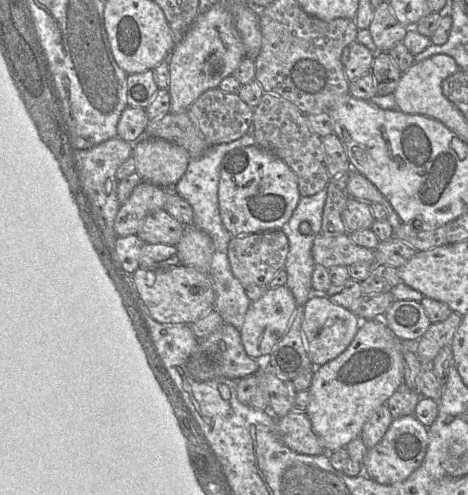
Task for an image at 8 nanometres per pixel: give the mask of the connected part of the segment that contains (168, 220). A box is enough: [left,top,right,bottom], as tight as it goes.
[137,208,185,245]

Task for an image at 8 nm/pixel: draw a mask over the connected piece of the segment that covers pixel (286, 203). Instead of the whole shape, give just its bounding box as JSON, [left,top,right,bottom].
[219,145,301,237]

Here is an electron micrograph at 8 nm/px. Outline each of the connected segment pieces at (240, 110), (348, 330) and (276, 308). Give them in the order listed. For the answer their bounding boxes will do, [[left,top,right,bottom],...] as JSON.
[[187,87,254,146],[302,293,362,366],[239,285,297,361]]

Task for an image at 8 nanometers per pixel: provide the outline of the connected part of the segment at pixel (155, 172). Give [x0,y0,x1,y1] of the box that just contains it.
[133,136,191,188]

